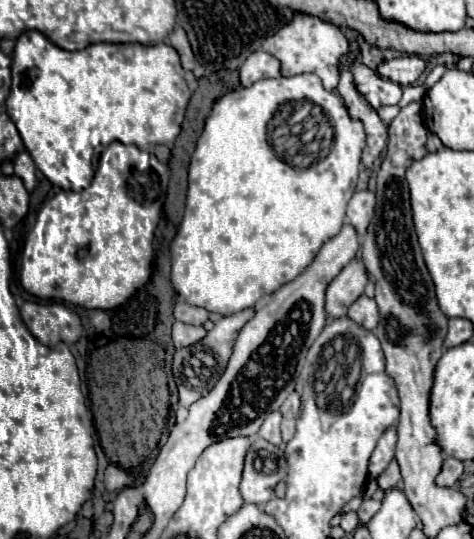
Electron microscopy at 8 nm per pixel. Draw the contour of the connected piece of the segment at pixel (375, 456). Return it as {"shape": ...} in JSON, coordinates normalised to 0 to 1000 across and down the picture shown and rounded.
{"shape":[[[819,792],[806,803],[806,811],[802,811],[802,818],[797,818],[797,826],[793,826],[789,840],[785,840],[785,852],[781,852],[781,866],[776,866],[781,885],[797,885],[819,866],[819,859],[831,852],[835,814],[840,814],[835,792]]]}

